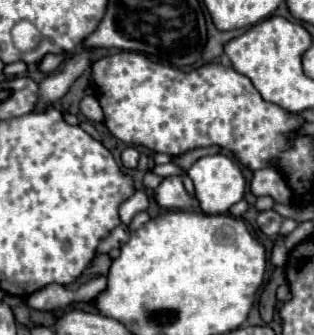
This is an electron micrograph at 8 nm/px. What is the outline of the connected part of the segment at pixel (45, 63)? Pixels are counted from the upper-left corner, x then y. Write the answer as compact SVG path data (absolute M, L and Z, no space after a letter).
M48 54L41 60L38 68L43 74L50 74L55 71L63 63L63 61L66 60L66 58L68 58L68 55L66 54Z

